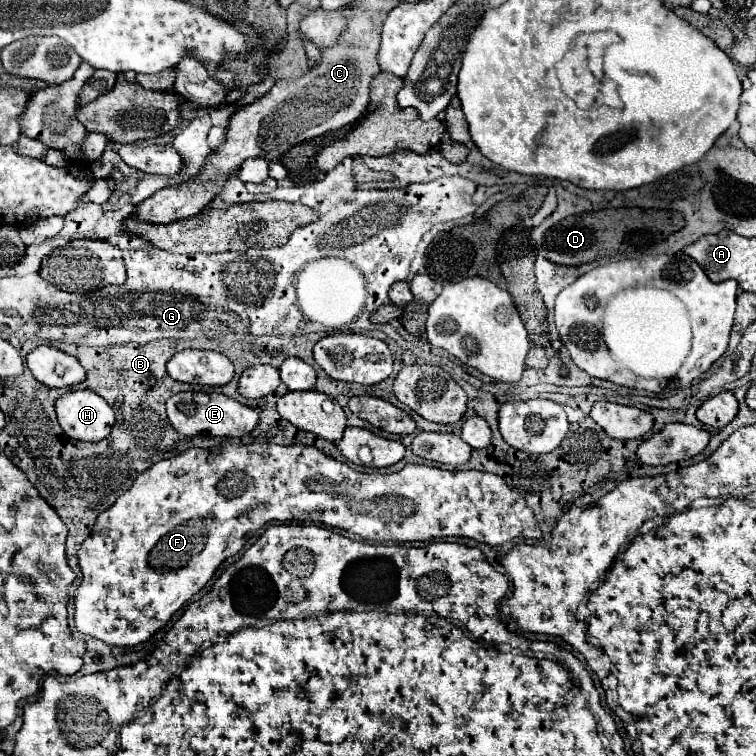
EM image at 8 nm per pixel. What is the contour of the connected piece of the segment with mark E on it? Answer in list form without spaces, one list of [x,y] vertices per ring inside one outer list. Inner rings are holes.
[[[180,392],[168,398],[166,402],[166,414],[168,420],[172,422],[172,426],[184,434],[184,436],[196,436],[196,434],[204,434],[204,436],[244,436],[248,432],[254,430],[254,426],[258,424],[258,412],[250,406],[240,404],[238,400],[232,400],[226,394],[220,392]]]

